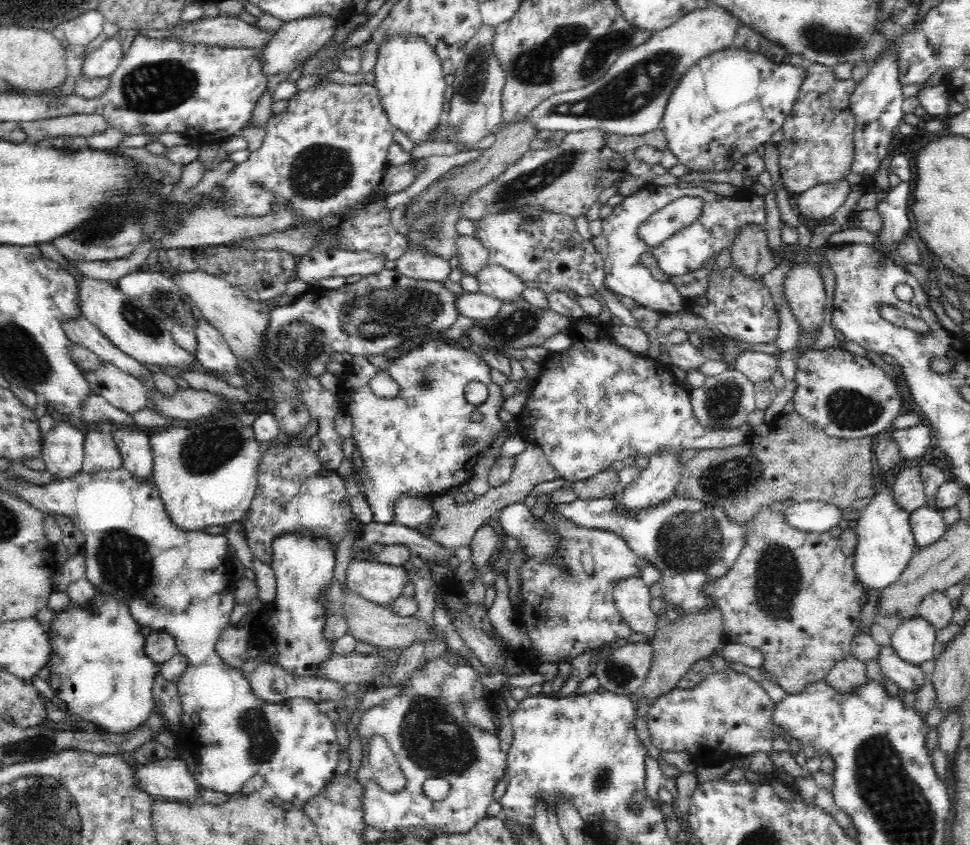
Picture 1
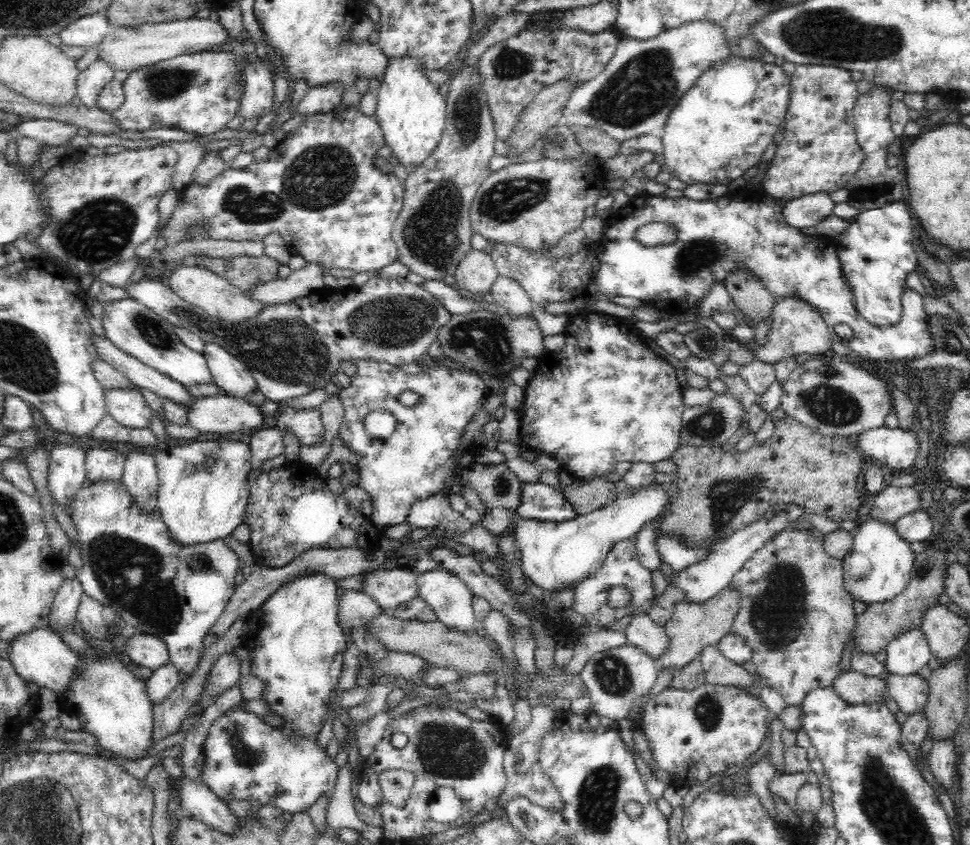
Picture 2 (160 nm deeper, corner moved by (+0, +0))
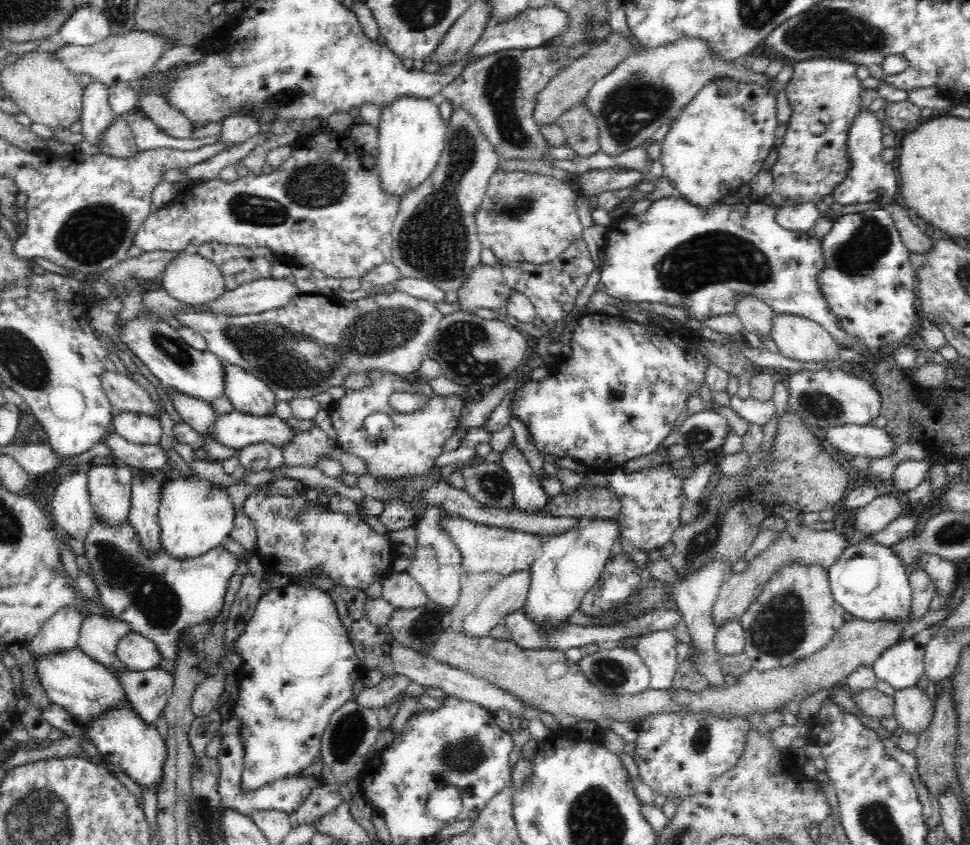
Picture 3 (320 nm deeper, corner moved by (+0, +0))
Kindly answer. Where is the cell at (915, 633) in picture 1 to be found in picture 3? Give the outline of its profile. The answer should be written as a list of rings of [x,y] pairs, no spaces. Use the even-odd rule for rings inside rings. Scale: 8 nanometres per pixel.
[[[914,639],[896,643],[882,652],[871,667],[872,671],[874,671],[874,675],[876,675],[876,679],[890,684],[896,691],[898,689],[913,687],[919,678],[924,675],[923,645]]]

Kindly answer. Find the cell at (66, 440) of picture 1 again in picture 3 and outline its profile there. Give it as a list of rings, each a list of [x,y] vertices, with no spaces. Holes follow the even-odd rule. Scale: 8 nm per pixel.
[[[80,472],[64,476],[54,490],[50,514],[70,538],[85,541],[90,532],[94,512],[88,492],[87,476]]]

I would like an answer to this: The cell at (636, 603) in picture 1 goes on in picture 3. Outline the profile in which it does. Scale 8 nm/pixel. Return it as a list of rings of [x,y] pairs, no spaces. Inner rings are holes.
[[[673,630],[651,631],[639,636],[634,648],[650,671],[650,687],[666,690],[673,687],[678,663],[676,636]]]

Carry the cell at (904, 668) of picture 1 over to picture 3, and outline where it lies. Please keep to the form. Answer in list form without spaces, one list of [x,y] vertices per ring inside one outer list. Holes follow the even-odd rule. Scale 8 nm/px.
[[[918,687],[898,689],[894,694],[895,711],[898,726],[906,733],[918,736],[927,729],[934,714],[934,701],[928,700],[928,694]]]

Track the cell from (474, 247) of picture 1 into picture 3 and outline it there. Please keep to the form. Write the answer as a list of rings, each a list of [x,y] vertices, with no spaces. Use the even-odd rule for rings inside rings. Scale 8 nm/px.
[[[482,263],[474,270],[471,270],[470,276],[463,281],[463,285],[460,285],[456,291],[458,295],[458,311],[474,313],[478,308],[489,308],[496,311],[500,307],[505,306],[510,293],[514,290],[506,282],[499,265],[489,266]]]

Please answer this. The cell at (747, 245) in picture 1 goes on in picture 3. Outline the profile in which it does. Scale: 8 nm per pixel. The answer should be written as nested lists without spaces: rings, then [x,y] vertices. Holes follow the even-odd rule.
[[[738,295],[735,314],[743,324],[743,332],[752,333],[758,337],[771,336],[775,314],[762,299],[752,295]]]

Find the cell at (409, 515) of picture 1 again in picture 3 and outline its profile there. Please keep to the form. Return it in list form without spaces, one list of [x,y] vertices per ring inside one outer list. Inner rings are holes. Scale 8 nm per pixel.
[[[459,515],[441,517],[441,525],[447,530],[450,538],[458,545],[463,556],[464,574],[474,573],[498,574],[508,576],[516,571],[529,569],[536,560],[544,536],[516,529],[487,527],[473,521],[466,521]]]

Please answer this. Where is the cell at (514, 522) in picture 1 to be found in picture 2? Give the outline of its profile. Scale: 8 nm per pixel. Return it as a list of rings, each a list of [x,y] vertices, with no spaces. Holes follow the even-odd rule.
[[[658,486],[617,495],[606,506],[566,522],[542,522],[516,516],[508,534],[515,538],[519,548],[526,580],[545,592],[558,593],[591,577],[601,569],[607,554],[617,542],[632,538],[644,524],[662,514],[666,505],[664,491]]]

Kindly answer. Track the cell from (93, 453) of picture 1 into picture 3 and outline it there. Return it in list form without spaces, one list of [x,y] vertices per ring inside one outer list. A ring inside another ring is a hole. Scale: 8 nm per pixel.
[[[126,464],[91,466],[87,473],[90,502],[94,514],[106,525],[129,522],[132,496],[131,468]]]

